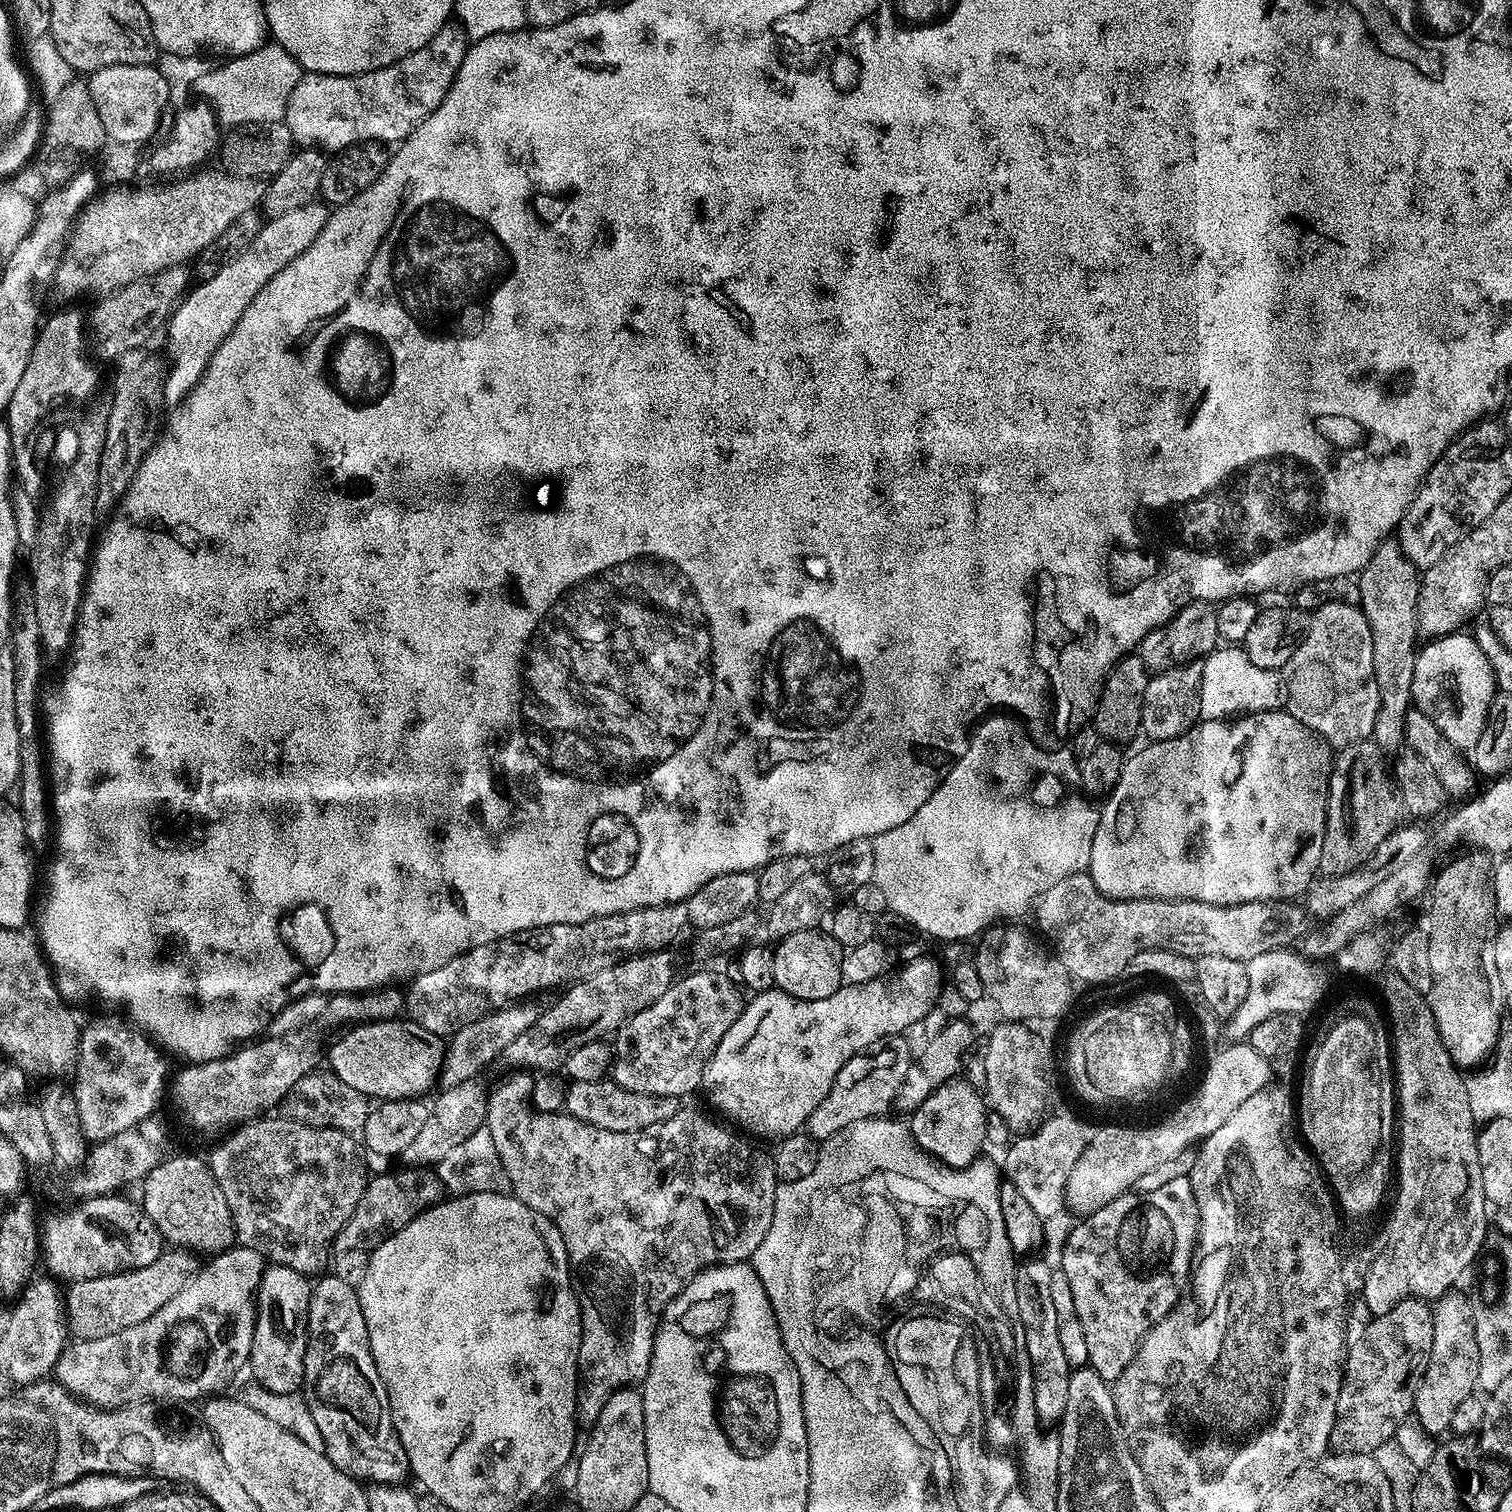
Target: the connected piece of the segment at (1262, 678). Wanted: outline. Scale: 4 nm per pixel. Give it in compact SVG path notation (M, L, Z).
M1218 646L1202 660L1202 682L1198 712L1205 720L1226 720L1237 716L1249 716L1251 712L1270 712L1281 703L1282 680L1273 669L1254 666L1240 646Z

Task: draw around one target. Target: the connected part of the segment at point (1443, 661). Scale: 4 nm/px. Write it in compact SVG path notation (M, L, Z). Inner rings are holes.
M1464 635L1429 639L1428 645L1425 648L1423 645L1417 651L1412 699L1415 707L1422 709L1432 719L1434 726L1438 726L1438 730L1450 738L1454 747L1471 750L1482 734L1482 726L1486 726L1486 714L1498 689L1490 662L1486 662L1486 654L1482 654L1471 635Z

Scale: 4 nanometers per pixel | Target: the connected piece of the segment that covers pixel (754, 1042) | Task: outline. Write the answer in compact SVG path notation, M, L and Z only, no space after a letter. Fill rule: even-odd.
M936 960L912 962L906 965L897 976L891 976L885 974L880 979L871 980L865 984L844 984L834 994L830 994L830 998L818 998L817 1000L796 1000L793 996L787 996L787 994L779 990L757 991L753 995L756 997L752 1001L749 999L745 1003L744 1008L740 1012L740 1017L734 1022L734 1026L730 1026L730 1030L726 1030L726 1034L722 1034L722 1042L718 1042L714 1054L706 1062L702 1088L703 1091L708 1091L709 1102L721 1112L719 1115L725 1121L733 1120L733 1122L728 1122L735 1125L737 1129L743 1130L745 1133L753 1132L756 1136L765 1136L766 1139L772 1140L771 1142L776 1142L785 1136L799 1133L807 1125L808 1116L814 1114L818 1102L822 1102L822 1098L826 1098L826 1094L830 1094L830 1086L834 1082L838 1070L842 1070L842 1066L846 1066L846 1062L850 1062L850 1058L875 1049L877 1045L884 1042L879 1042L879 1040L884 1040L887 1036L896 1036L899 1032L904 1032L907 1028L914 1027L931 1008L934 1008L934 1005L940 999L942 981L940 981L940 964Z

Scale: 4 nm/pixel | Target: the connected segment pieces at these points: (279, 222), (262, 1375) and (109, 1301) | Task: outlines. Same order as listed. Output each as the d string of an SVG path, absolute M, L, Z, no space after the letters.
M313 202L306 206L298 206L298 210L290 210L290 214L273 216L267 222L261 223L258 238L250 242L250 246L242 254L232 256L229 264L221 263L216 271L211 273L202 284L193 287L180 300L166 324L168 332L168 354L172 358L172 369L167 369L166 375L162 380L162 400L165 405L176 406L184 397L190 394L190 390L202 378L210 358L218 350L221 342L228 337L234 330L238 318L254 302L257 294L269 284L272 279L282 271L298 254L302 254L318 238L318 234L324 229L328 222L330 212L323 203Z
M272 1264L265 1267L260 1285L256 1291L256 1329L252 1343L250 1369L255 1383L262 1385L266 1390L286 1394L295 1392L304 1382L304 1351L308 1341L308 1307L312 1297L313 1285L308 1284L309 1277L305 1273L287 1268L281 1264Z
M164 1250L150 1266L119 1272L114 1276L99 1276L93 1280L78 1280L66 1292L66 1327L77 1341L97 1340L118 1334L138 1322L146 1322L150 1314L162 1310L174 1294L178 1294L198 1271L197 1257L188 1250Z

